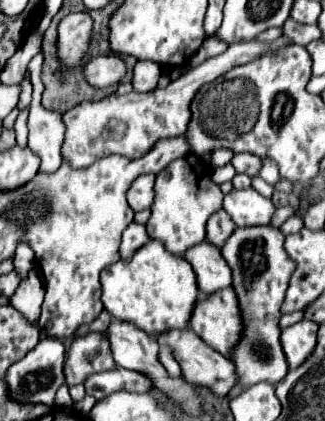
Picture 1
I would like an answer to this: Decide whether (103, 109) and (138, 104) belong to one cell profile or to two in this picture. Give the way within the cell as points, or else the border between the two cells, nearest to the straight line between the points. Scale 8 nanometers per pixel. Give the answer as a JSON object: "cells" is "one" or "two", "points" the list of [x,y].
{"cells":"one","points":[[120,109]]}

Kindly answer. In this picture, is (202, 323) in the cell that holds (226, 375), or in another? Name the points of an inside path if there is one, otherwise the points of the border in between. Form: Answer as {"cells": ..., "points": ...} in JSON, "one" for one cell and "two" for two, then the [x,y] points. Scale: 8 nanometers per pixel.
{"cells":"two","points":[[189,325],[209,347],[216,349],[225,357],[232,358]]}

